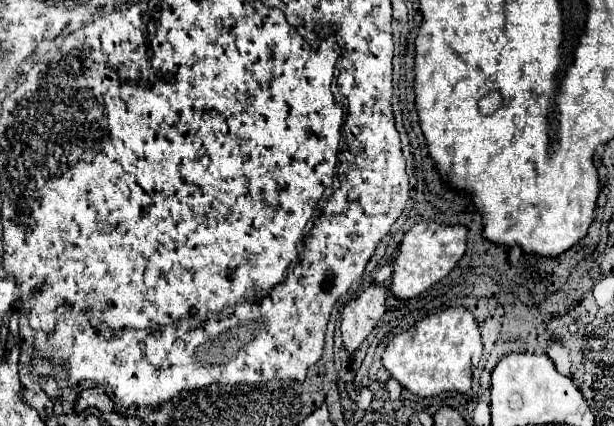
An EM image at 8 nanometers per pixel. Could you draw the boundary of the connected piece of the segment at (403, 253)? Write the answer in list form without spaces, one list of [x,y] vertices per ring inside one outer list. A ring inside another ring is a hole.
[[[433,219],[419,221],[417,225],[413,225],[405,233],[399,247],[399,255],[393,261],[391,289],[395,297],[401,297],[401,299],[415,297],[425,289],[429,289],[431,285],[435,285],[437,281],[441,281],[463,257],[465,247],[467,247],[467,227],[463,225],[441,225],[441,223],[435,223]]]

